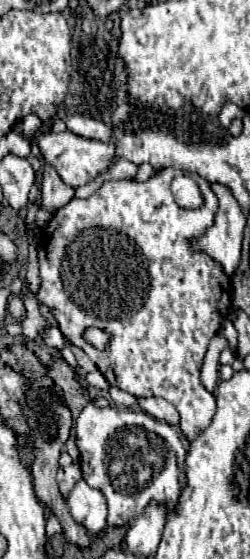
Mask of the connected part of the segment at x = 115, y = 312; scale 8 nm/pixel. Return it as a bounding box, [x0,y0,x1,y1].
[37,179,233,441]

